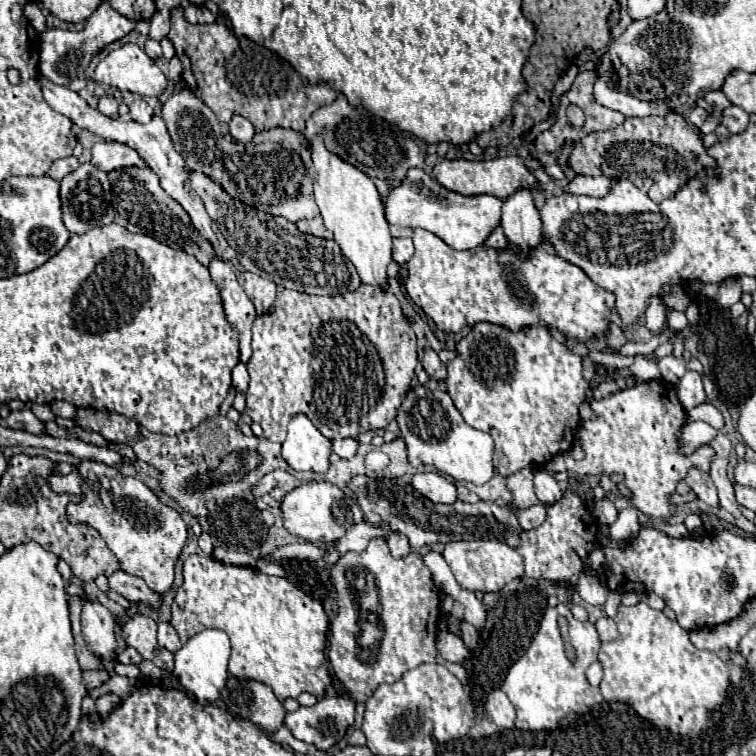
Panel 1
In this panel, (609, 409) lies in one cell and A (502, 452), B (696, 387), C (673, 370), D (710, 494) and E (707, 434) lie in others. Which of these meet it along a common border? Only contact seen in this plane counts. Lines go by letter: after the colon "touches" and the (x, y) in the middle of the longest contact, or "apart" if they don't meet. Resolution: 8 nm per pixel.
A: touches (576, 428)
B: touches (677, 398)
C: touches (668, 381)
D: touches (696, 469)
E: touches (683, 442)

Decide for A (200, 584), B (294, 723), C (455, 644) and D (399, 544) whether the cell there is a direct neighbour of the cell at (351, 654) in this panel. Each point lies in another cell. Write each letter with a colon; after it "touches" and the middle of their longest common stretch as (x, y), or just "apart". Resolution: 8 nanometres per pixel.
A: touches (326, 646)
B: touches (351, 698)
C: touches (436, 647)
D: touches (393, 555)

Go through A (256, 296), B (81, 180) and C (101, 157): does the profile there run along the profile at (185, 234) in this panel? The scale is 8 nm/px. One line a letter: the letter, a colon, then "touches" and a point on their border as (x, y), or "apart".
A: apart
B: touches (111, 196)
C: touches (126, 167)

